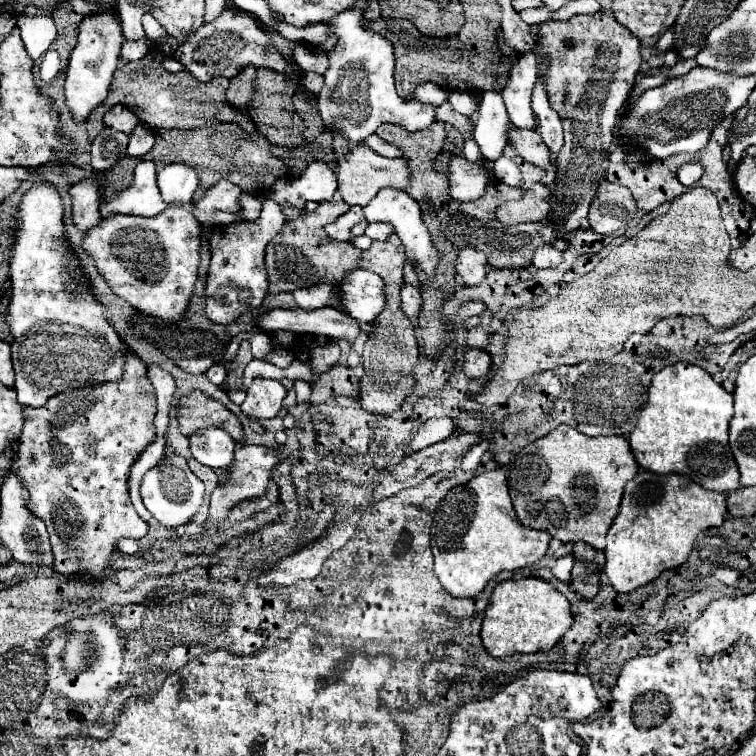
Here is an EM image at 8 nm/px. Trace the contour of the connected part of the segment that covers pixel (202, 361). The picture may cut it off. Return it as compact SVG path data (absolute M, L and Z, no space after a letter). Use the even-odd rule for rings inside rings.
M207 357L175 360L175 363L190 374L203 374L213 366L213 360Z

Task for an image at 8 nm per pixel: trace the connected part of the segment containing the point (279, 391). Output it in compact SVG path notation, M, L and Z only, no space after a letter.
M255 378L247 390L247 398L241 404L241 412L255 420L275 418L281 410L281 402L287 390L281 386L279 380L269 378Z

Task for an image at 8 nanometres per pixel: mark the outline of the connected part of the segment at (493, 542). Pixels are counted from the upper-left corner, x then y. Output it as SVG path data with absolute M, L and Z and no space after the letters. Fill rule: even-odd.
M505 468L483 472L451 488L435 510L431 528L435 574L451 596L473 598L501 570L517 570L541 560L549 540L547 532L527 528L517 520L507 490Z

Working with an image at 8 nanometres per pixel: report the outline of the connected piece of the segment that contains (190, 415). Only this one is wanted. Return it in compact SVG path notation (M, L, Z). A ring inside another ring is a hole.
M199 390L179 400L177 418L179 418L179 432L183 436L189 436L189 432L197 432L199 428L213 426L229 432L235 442L243 440L243 428L239 418L233 412L229 412L221 402Z

